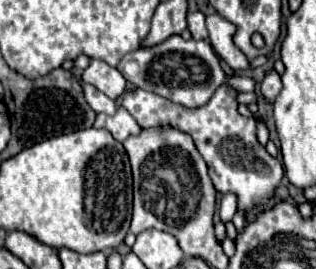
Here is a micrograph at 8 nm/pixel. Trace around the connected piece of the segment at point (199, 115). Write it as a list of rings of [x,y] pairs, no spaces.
[[[221,84],[211,100],[199,108],[185,108],[173,104],[171,100],[155,94],[145,92],[141,88],[127,90],[123,94],[123,108],[137,120],[141,128],[151,126],[173,126],[193,136],[197,150],[205,158],[209,166],[209,176],[213,180],[215,190],[223,196],[233,192],[237,196],[237,208],[247,214],[257,206],[263,206],[273,198],[275,188],[283,178],[283,166],[277,158],[273,158],[265,146],[259,144],[255,136],[255,118],[245,118],[237,112],[237,90],[229,84]]]

